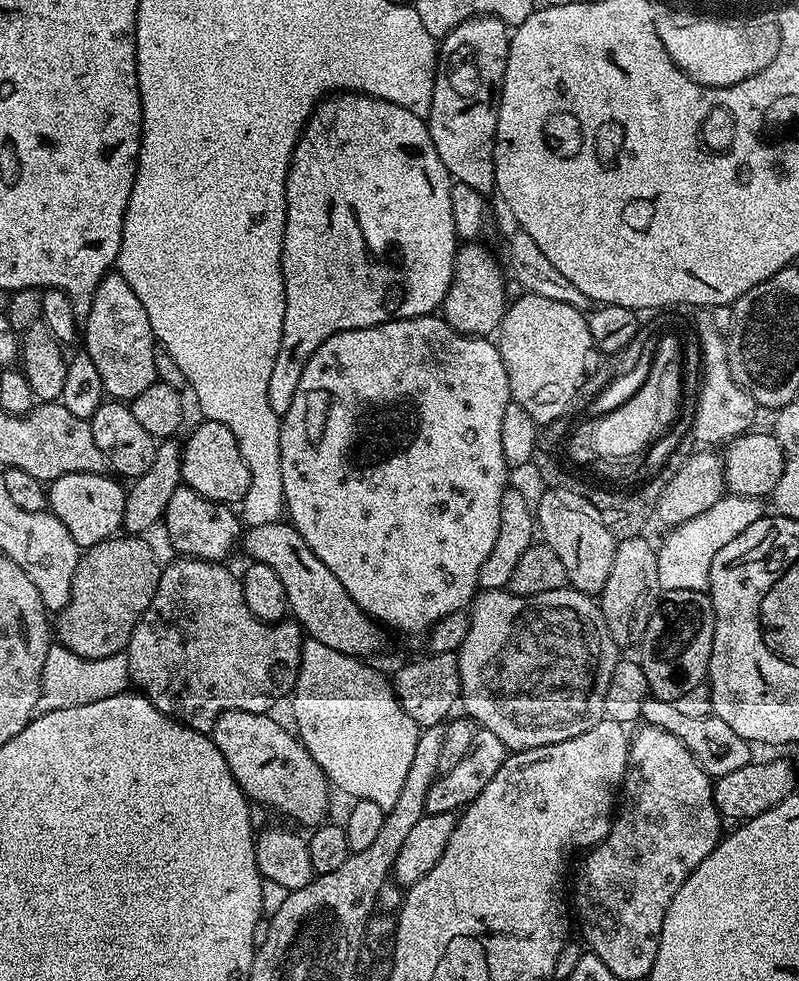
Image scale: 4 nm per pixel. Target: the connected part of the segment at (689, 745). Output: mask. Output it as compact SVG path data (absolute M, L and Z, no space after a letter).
M655 698L646 700L641 714L643 723L647 727L661 728L681 740L686 750L694 754L694 762L698 762L698 766L702 766L702 770L708 776L715 778L722 774L730 774L733 770L742 770L742 766L753 763L753 745L731 726L726 726L726 722L722 722L722 718L718 718L715 714L706 718L682 718L675 703Z

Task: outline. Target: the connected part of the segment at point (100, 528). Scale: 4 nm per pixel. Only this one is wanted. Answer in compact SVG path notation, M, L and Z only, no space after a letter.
M62 474L62 478L47 485L48 508L58 520L66 524L70 535L81 550L92 548L98 542L110 540L121 531L124 523L125 485L119 479L98 474Z

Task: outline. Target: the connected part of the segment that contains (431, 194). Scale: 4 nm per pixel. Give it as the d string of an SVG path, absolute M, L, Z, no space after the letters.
M359 92L332 94L316 105L311 118L304 126L300 141L296 144L286 178L286 230L282 250L286 318L282 318L282 342L278 346L278 358L280 374L284 376L282 382L288 384L288 392L298 390L298 378L302 378L306 362L312 357L314 350L318 350L318 346L326 342L326 338L346 330L369 328L391 320L431 316L443 305L450 290L458 247L454 214L450 206L452 185L453 181L448 175L446 166L442 166L442 158L438 158L438 150L434 150L434 142L428 133L425 117L410 114L410 110L394 102L386 102L373 96L362 96Z

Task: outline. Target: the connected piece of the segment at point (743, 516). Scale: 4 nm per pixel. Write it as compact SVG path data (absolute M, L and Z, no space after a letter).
M725 494L702 514L673 527L657 551L658 580L662 591L705 591L708 587L710 566L718 550L722 550L727 542L732 542L738 534L745 532L747 526L752 526L766 514L763 504L765 503L759 497Z

